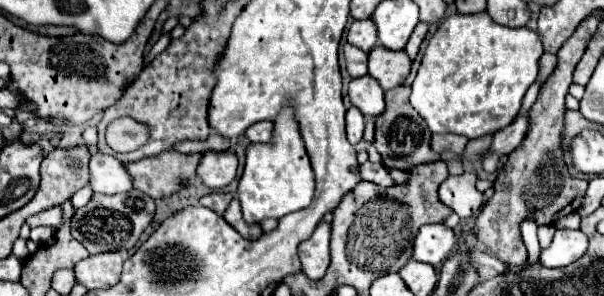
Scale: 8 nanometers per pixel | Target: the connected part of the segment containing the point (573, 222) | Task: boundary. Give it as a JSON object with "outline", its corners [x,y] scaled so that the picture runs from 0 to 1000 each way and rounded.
{"outline":[[[945,716],[939,730],[929,730],[922,750],[919,750],[919,770],[959,770],[959,723],[955,716]]]}

